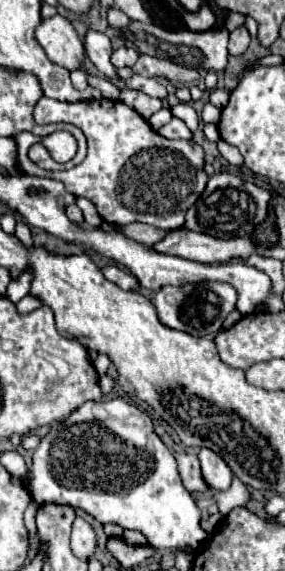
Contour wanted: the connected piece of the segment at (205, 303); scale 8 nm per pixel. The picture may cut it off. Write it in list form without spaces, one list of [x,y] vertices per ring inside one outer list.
[[[211,281],[187,283],[187,285],[179,285],[179,287],[165,285],[157,291],[155,301],[153,301],[163,325],[185,331],[195,337],[207,337],[207,335],[217,333],[221,329],[223,319],[231,313],[235,303],[237,303],[235,289],[227,283],[215,283],[215,281],[213,283]]]

